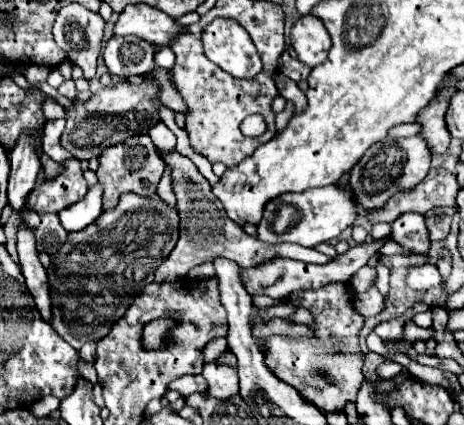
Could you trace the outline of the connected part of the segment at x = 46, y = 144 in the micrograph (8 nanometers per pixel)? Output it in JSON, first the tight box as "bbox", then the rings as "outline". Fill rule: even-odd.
{"bbox":[42,118,73,162],"outline":[[[62,118],[48,120],[44,126],[42,150],[56,162],[62,162],[73,157],[60,145],[60,137],[65,128],[65,124],[66,120]]]}

